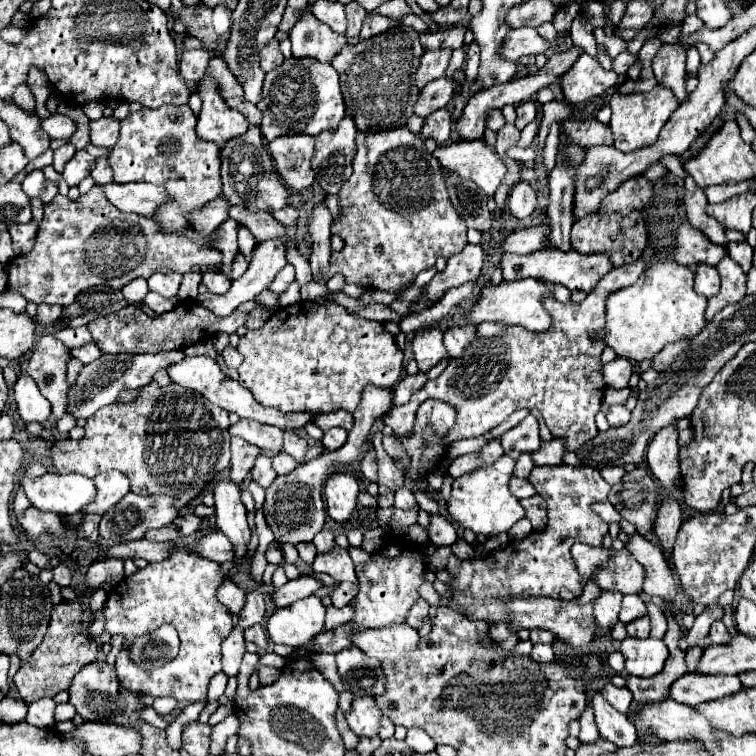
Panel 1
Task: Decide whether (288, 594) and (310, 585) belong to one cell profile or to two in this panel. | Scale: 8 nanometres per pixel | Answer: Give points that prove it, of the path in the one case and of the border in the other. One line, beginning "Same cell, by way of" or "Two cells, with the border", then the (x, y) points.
Same cell, by way of (297, 587)

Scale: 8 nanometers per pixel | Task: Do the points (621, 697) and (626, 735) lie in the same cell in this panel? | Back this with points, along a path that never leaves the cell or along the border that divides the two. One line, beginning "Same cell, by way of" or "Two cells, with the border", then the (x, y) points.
Two cells, with the border (599, 692), (601, 694), (601, 697), (604, 697), (604, 700), (606, 700), (608, 704), (611, 704), (618, 712), (621, 712), (622, 714), (628, 714)

